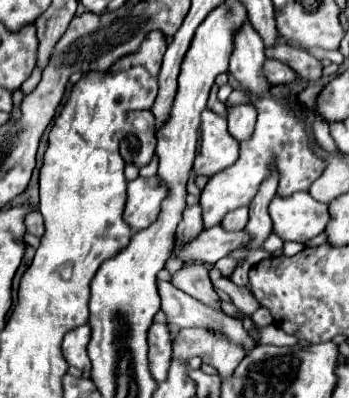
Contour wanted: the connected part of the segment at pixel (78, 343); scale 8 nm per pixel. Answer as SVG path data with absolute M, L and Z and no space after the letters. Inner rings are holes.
M82 325L78 329L72 329L64 335L62 341L62 355L68 361L68 365L76 369L86 369L90 367L90 359L86 355L86 343L90 341L90 327Z

